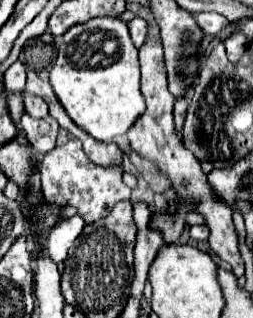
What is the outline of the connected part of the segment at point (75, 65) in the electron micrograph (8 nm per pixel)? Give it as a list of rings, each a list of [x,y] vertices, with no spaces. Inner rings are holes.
[[[97,17],[97,19],[89,19],[89,21],[85,21],[85,23],[73,25],[73,27],[67,29],[67,33],[63,35],[63,41],[61,41],[59,49],[57,49],[55,65],[53,65],[53,69],[51,69],[51,87],[53,87],[53,91],[55,91],[57,99],[59,99],[59,103],[63,105],[63,109],[67,111],[67,115],[71,117],[71,121],[73,121],[77,127],[81,127],[85,133],[89,133],[91,137],[95,137],[97,141],[113,141],[117,135],[123,135],[123,133],[133,125],[133,121],[145,111],[145,101],[143,101],[143,95],[141,95],[141,91],[139,91],[139,61],[137,61],[137,49],[135,49],[135,45],[129,41],[129,31],[125,29],[125,25],[127,25],[127,23],[121,21],[121,19],[117,19],[117,17]]]

